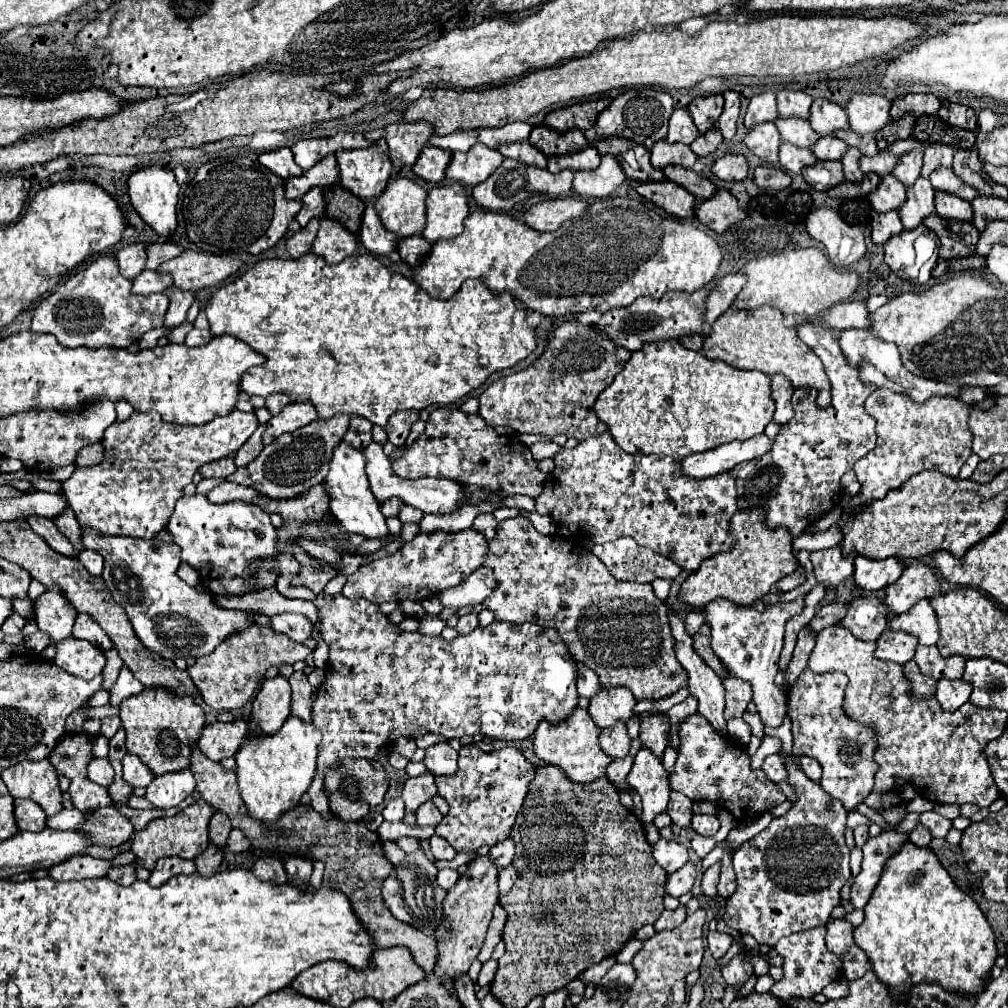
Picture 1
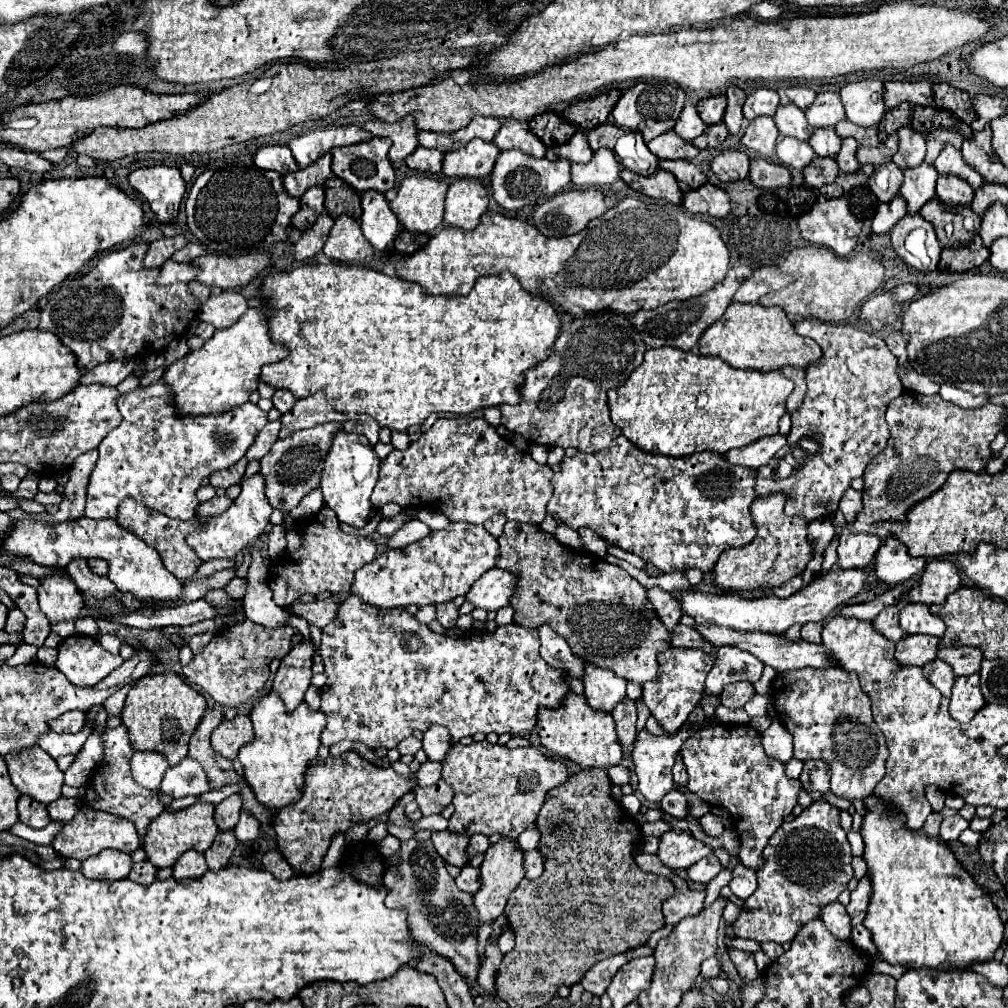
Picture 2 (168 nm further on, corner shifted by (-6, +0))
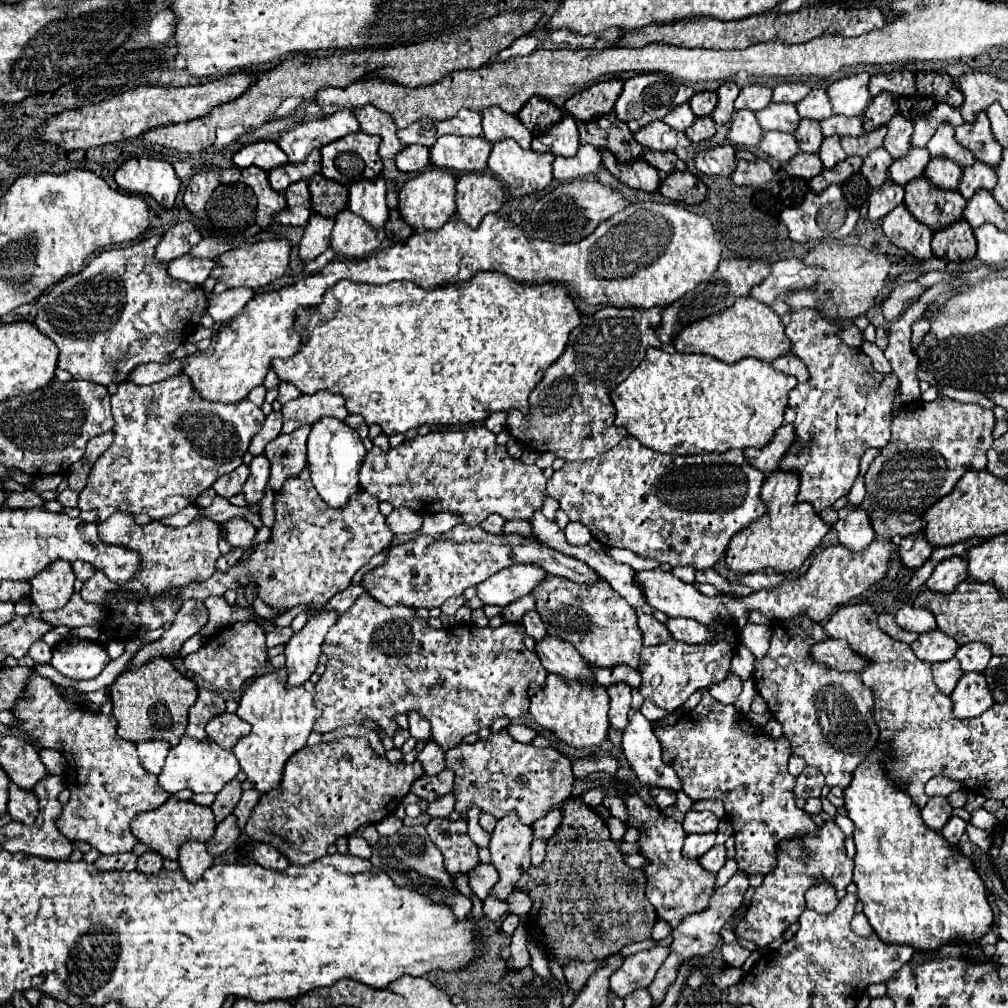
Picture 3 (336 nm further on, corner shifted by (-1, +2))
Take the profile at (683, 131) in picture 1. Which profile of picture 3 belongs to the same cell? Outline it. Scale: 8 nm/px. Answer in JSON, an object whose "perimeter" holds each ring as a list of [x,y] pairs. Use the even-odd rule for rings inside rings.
{"perimeter":[[[684,103],[684,105],[678,105],[674,111],[670,111],[664,117],[664,123],[670,125],[672,129],[676,129],[676,131],[684,131],[686,127],[690,127],[694,123],[694,119],[696,119],[696,115],[692,113],[690,105]]]}

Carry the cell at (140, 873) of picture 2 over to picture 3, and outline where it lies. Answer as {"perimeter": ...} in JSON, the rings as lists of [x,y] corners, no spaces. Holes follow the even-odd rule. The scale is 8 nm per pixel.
{"perimeter":[[[146,851],[140,859],[138,859],[138,871],[140,873],[146,873],[146,875],[154,875],[162,869],[162,855],[156,853],[156,851]]]}

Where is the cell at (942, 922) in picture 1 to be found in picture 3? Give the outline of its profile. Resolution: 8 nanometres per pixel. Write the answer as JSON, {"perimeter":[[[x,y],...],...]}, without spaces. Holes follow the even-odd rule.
{"perimeter":[[[880,743],[876,749],[862,761],[852,775],[852,783],[844,789],[844,809],[854,821],[854,883],[858,887],[858,899],[864,903],[864,915],[868,917],[874,933],[896,945],[912,945],[916,951],[930,951],[942,945],[962,941],[976,943],[984,933],[992,929],[992,909],[988,905],[986,887],[976,873],[972,861],[964,857],[958,847],[948,843],[938,831],[932,831],[924,825],[918,805],[912,797],[894,785],[896,781],[884,773],[884,763],[890,759],[890,749]]]}

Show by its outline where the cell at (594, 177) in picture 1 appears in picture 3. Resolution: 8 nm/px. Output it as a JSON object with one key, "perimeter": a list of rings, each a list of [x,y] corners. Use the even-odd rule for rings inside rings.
{"perimeter":[[[580,145],[574,157],[556,157],[552,163],[552,175],[558,181],[574,181],[596,175],[602,165],[600,151],[592,145]]]}

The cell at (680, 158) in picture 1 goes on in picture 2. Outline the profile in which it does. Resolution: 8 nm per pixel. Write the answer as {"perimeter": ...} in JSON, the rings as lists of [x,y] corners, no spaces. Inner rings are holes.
{"perimeter":[[[667,131],[653,141],[647,143],[649,151],[653,151],[659,159],[695,159],[699,155],[699,149],[693,147],[689,141],[683,141],[673,131]]]}

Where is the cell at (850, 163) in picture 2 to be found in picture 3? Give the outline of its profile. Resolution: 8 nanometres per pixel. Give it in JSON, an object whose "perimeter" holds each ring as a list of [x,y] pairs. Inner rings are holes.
{"perimeter":[[[838,135],[824,137],[824,141],[822,141],[822,145],[820,145],[820,151],[818,151],[818,157],[820,157],[824,169],[832,169],[838,161],[846,159],[844,149],[840,147],[840,137],[838,137]]]}

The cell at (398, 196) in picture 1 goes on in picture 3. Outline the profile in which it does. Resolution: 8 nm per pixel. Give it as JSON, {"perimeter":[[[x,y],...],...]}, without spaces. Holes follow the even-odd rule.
{"perimeter":[[[428,169],[420,173],[402,187],[398,195],[398,207],[402,209],[402,219],[414,229],[440,229],[456,213],[456,177],[444,169]]]}

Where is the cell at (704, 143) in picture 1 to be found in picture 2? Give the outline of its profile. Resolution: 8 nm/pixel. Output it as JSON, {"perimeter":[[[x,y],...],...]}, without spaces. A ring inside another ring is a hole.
{"perimeter":[[[723,123],[707,125],[705,131],[703,131],[703,135],[699,135],[699,137],[693,141],[693,145],[695,145],[697,149],[713,149],[713,147],[721,145],[727,135],[729,135],[729,133],[727,133],[727,127],[725,127]]]}

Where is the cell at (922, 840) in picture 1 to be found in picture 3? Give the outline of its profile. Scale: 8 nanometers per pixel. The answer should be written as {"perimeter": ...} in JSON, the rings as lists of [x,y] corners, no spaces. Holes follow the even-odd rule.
{"perimeter":[[[930,797],[926,807],[922,809],[924,823],[936,831],[940,831],[950,817],[952,817],[952,805],[948,803],[948,797]]]}

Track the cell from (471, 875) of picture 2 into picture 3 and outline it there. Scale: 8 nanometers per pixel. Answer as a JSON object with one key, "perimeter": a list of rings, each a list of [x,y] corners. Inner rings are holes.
{"perimeter":[[[478,865],[478,869],[474,869],[474,873],[468,875],[470,877],[470,889],[484,901],[494,885],[498,883],[498,871],[494,865]]]}

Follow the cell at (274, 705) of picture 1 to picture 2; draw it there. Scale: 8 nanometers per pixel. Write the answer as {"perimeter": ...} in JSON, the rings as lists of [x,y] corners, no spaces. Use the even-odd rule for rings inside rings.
{"perimeter":[[[299,643],[281,659],[281,667],[273,679],[273,693],[281,697],[287,711],[293,711],[303,701],[303,695],[311,685],[313,653],[313,643]]]}

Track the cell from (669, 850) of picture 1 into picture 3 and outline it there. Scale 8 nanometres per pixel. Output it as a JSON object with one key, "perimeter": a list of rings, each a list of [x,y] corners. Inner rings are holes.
{"perimeter":[[[704,833],[704,835],[688,835],[684,841],[684,855],[688,857],[702,857],[710,847],[714,847],[716,833]]]}

